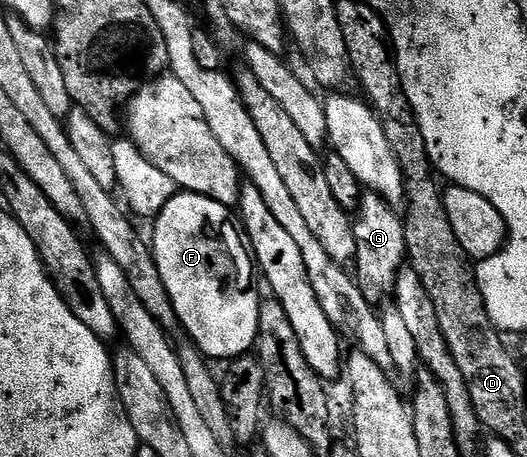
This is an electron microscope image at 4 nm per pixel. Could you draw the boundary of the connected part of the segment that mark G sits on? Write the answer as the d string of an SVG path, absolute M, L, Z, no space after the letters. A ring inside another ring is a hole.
M372 191L361 193L358 217L353 223L356 252L354 277L367 302L376 306L395 291L397 276L407 259L403 217L380 194Z

